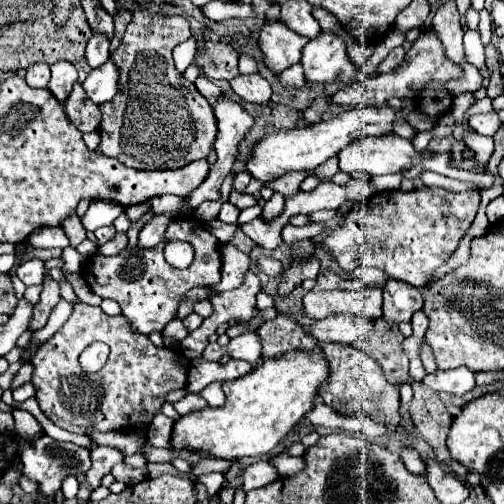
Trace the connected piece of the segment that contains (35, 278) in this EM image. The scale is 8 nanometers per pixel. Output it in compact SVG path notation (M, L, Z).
M33 258L33 260L27 260L25 264L21 264L17 268L17 276L19 280L25 284L25 286L31 286L31 284L43 284L43 278L45 278L45 266L41 260Z

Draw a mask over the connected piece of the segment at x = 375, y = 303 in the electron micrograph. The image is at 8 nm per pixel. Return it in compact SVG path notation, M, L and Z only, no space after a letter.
M367 286L359 292L331 290L331 292L313 292L309 290L303 298L303 314L307 318L325 318L329 314L359 314L369 320L375 320L383 314L381 310L383 290L379 286Z

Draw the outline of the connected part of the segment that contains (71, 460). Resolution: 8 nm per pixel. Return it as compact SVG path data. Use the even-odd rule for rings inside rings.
M43 436L39 440L33 442L17 442L17 450L19 450L19 458L23 460L25 468L23 474L29 476L31 480L39 482L39 492L47 498L55 496L61 488L61 482L65 476L71 474L85 474L91 468L91 460L89 460L89 450L83 446L75 446L71 442L57 442L49 436Z

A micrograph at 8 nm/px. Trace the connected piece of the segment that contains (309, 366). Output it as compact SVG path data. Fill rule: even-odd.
M295 350L279 358L269 358L245 374L245 378L221 384L227 396L225 406L205 406L203 410L189 412L187 416L175 420L171 432L171 448L187 448L191 452L221 460L265 456L313 408L313 398L317 396L319 386L327 382L327 376L329 368L321 350ZM313 354L319 354L319 358L313 358Z

